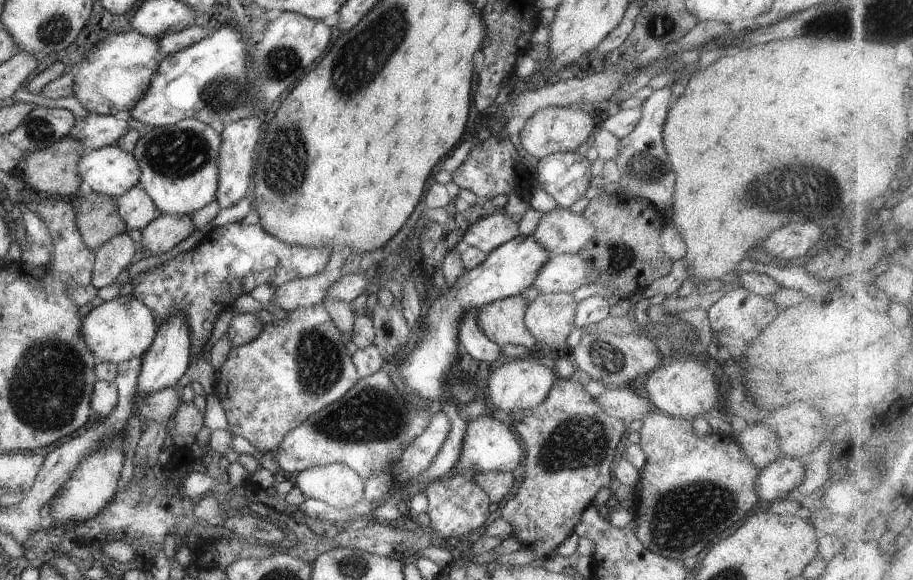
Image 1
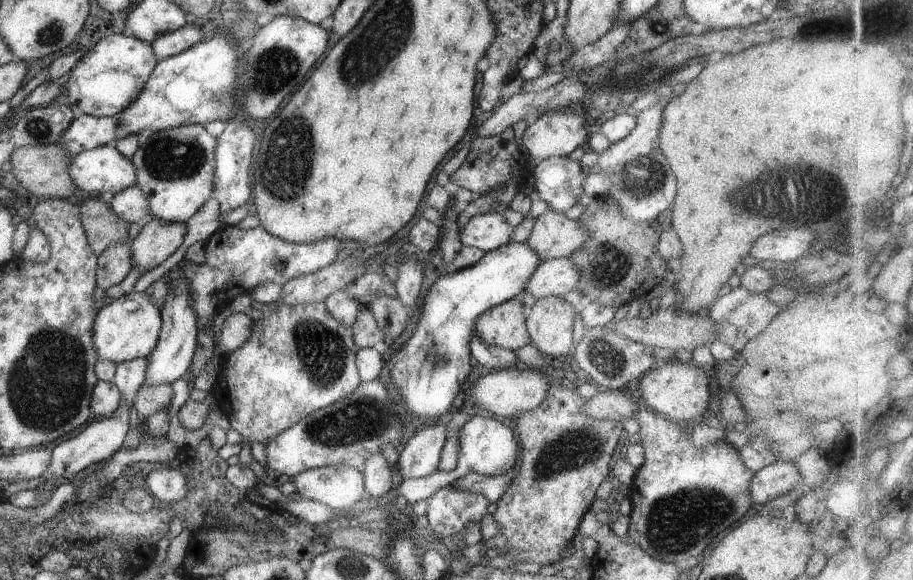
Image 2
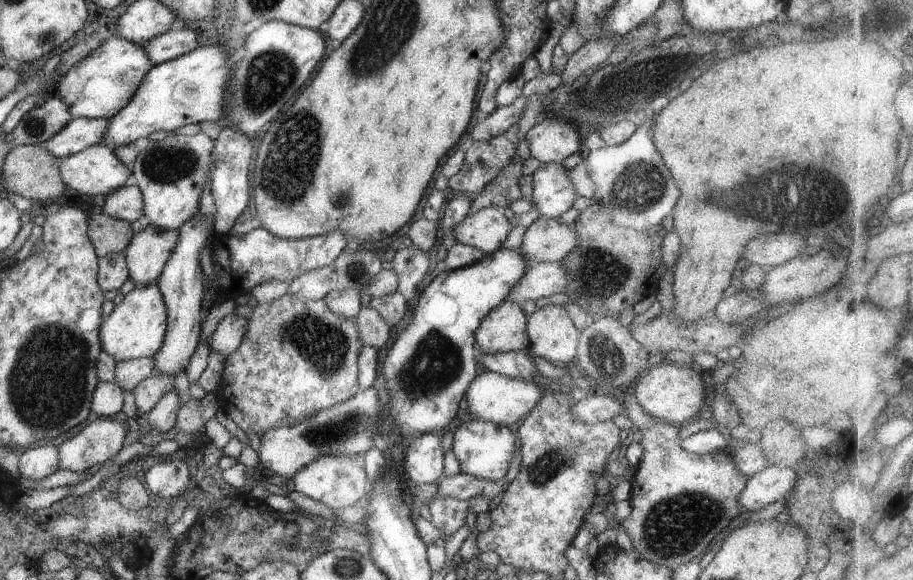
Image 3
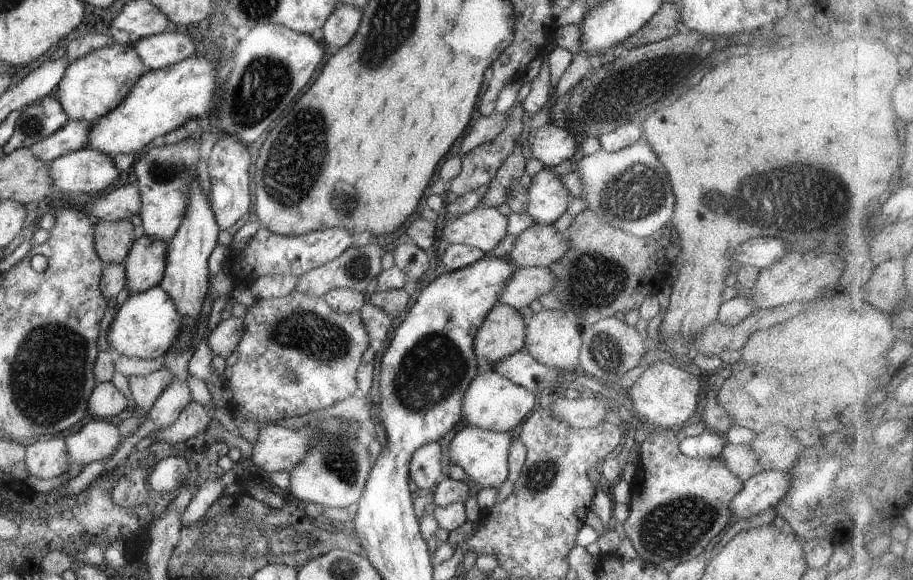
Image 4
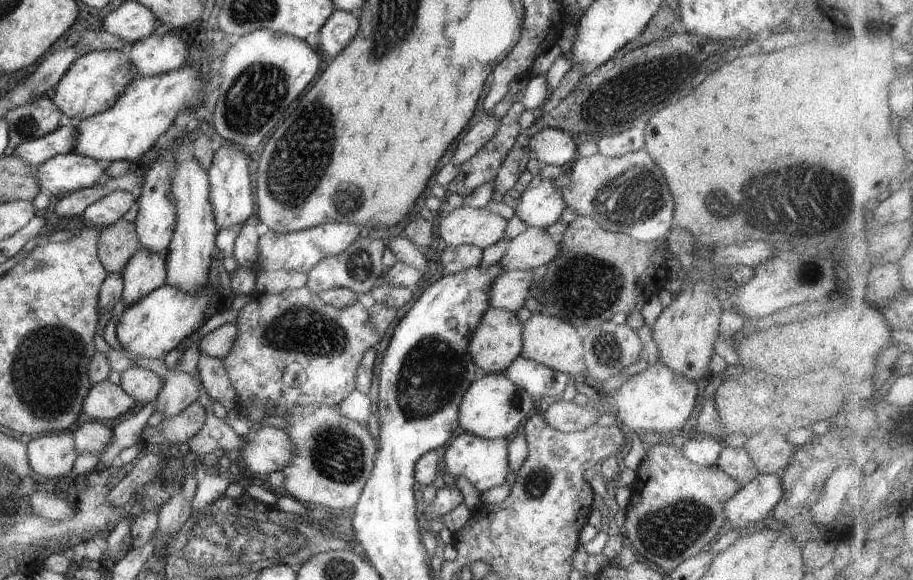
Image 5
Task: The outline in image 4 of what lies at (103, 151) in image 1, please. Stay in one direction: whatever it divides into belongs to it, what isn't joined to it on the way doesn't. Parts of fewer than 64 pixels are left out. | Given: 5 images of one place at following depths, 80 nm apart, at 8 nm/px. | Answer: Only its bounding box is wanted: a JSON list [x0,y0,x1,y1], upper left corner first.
[48,148,122,197]

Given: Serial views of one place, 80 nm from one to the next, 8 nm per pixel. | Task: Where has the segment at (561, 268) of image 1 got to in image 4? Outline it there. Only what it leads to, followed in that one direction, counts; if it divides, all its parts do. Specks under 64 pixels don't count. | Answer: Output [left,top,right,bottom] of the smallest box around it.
[497,267,558,310]

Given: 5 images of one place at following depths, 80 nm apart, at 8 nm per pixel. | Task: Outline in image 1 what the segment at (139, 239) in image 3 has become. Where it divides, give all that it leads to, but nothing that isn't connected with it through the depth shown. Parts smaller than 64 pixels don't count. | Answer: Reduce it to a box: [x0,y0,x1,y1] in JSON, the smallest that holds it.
[138,213,195,255]

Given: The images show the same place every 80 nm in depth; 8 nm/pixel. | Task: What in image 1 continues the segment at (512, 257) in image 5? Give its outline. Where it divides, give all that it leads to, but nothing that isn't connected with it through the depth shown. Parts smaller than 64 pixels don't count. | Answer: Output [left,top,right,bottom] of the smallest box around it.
[533,206,595,256]

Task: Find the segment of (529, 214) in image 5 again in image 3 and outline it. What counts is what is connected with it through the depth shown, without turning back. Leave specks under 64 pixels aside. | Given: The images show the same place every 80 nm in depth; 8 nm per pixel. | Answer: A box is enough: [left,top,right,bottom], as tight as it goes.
[532,162,579,219]

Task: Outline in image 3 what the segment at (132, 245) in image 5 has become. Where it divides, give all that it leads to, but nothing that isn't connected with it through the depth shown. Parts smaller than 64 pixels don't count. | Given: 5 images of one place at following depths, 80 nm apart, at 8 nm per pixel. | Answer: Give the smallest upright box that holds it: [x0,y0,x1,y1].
[88,209,134,257]

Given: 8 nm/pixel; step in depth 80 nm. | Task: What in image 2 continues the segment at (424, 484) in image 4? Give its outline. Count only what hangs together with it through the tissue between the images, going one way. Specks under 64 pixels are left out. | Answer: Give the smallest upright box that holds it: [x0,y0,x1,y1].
[393,420,447,481]

